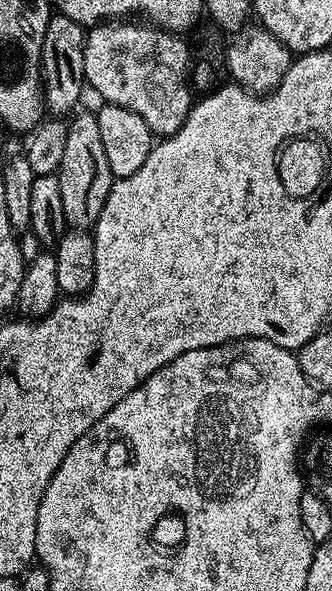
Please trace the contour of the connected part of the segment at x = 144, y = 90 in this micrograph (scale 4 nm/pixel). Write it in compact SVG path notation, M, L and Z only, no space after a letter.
M101 22L95 26L87 29L84 37L84 78L89 89L92 88L101 97L101 101L117 104L126 110L134 110L134 114L138 114L138 118L142 118L142 122L146 122L146 126L157 137L163 138L165 136L173 136L176 131L181 128L186 122L186 118L190 114L194 103L194 89L189 81L190 69L190 44L183 35L175 32L170 32L166 28L157 28L148 22L136 22L140 24L128 24L132 22Z

